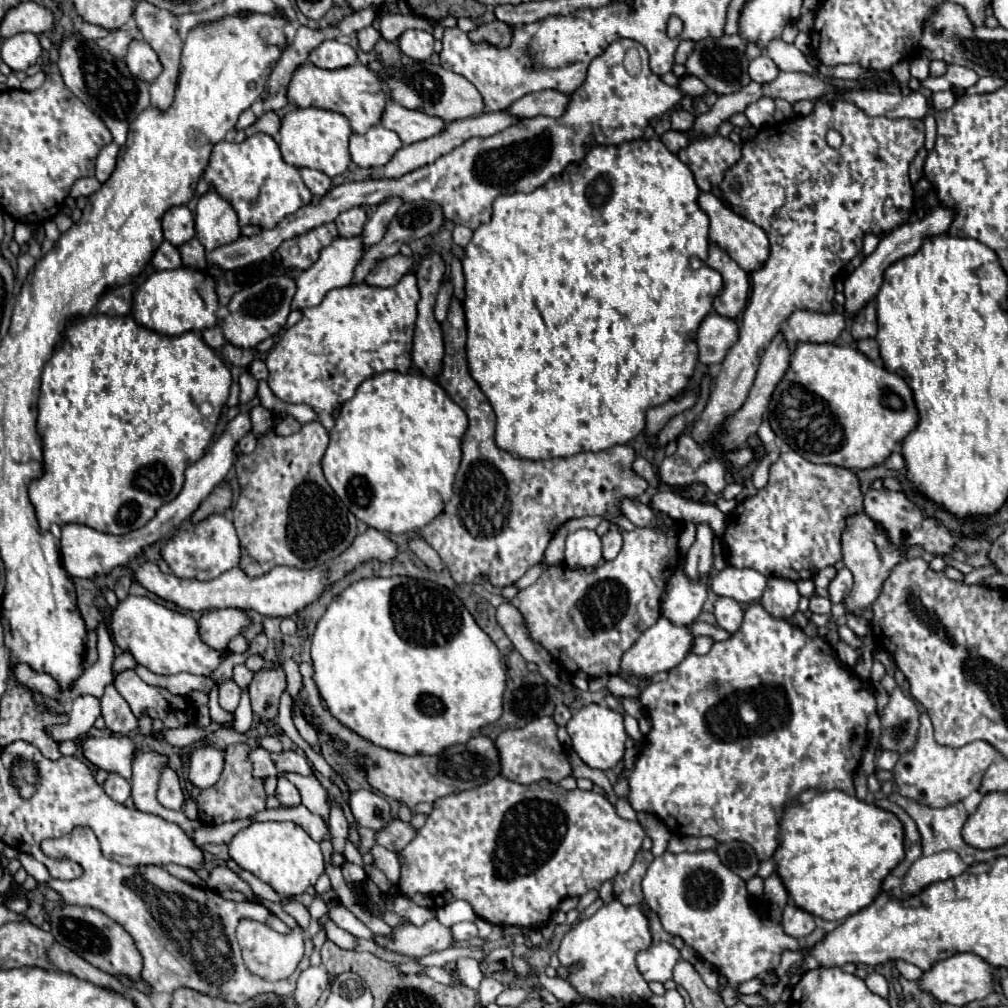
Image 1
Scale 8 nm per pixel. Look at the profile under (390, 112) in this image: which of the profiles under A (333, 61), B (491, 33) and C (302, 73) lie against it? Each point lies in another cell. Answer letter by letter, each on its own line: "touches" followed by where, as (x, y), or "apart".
A: apart
B: apart
C: touches (382, 111)

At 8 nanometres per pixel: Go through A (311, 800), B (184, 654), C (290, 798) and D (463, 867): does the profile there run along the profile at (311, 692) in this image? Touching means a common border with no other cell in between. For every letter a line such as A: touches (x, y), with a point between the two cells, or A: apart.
A: apart
B: apart
C: apart
D: touches (466, 789)

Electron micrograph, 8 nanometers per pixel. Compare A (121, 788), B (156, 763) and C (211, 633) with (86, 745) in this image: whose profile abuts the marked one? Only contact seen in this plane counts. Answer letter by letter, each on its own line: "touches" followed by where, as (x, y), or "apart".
A: touches (120, 775)
B: touches (131, 768)
C: apart

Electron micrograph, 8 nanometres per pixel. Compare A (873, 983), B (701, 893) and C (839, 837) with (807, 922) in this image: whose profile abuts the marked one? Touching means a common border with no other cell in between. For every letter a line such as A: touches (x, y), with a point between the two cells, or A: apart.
A: apart
B: touches (788, 934)
C: touches (804, 909)

